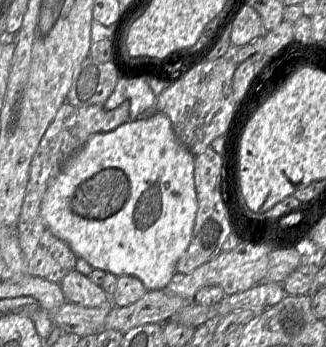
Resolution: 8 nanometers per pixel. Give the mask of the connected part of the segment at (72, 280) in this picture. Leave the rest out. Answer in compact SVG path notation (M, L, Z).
M75 270L68 273L59 285L67 301L83 307L98 307L111 300L101 286Z

